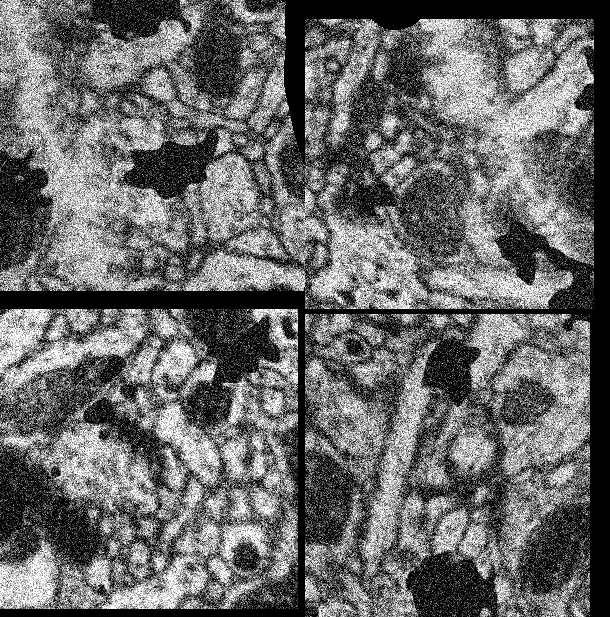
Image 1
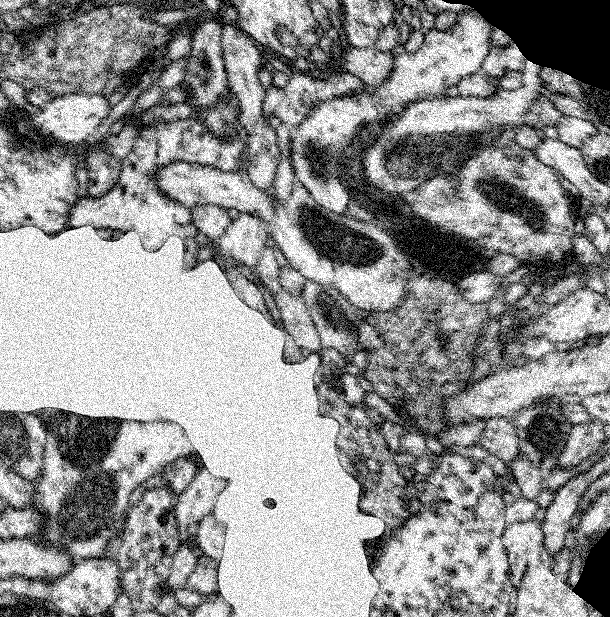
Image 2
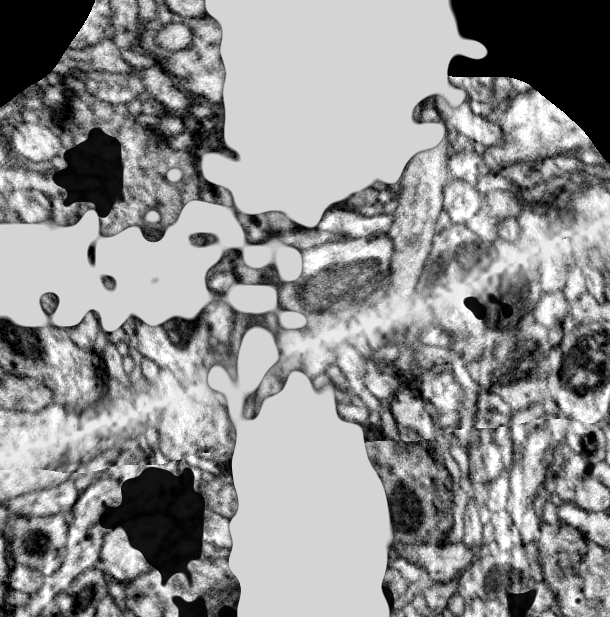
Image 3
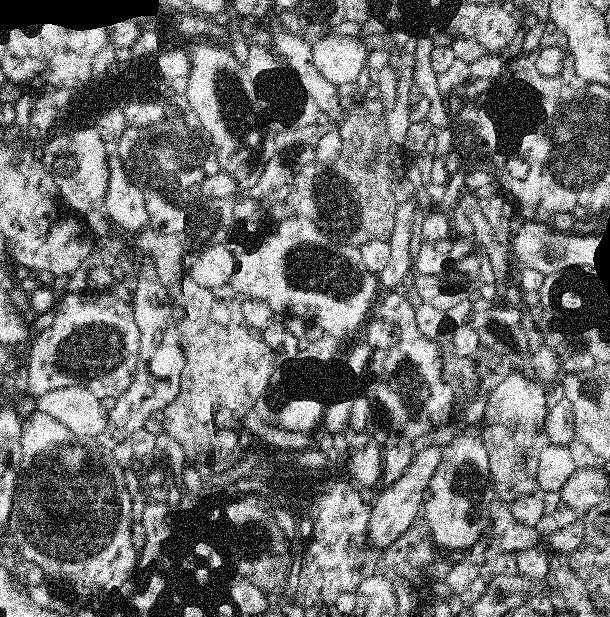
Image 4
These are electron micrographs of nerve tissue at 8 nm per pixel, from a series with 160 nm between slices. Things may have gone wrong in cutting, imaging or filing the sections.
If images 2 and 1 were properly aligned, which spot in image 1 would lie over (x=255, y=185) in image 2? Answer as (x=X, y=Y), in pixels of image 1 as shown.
(x=494, y=267)

